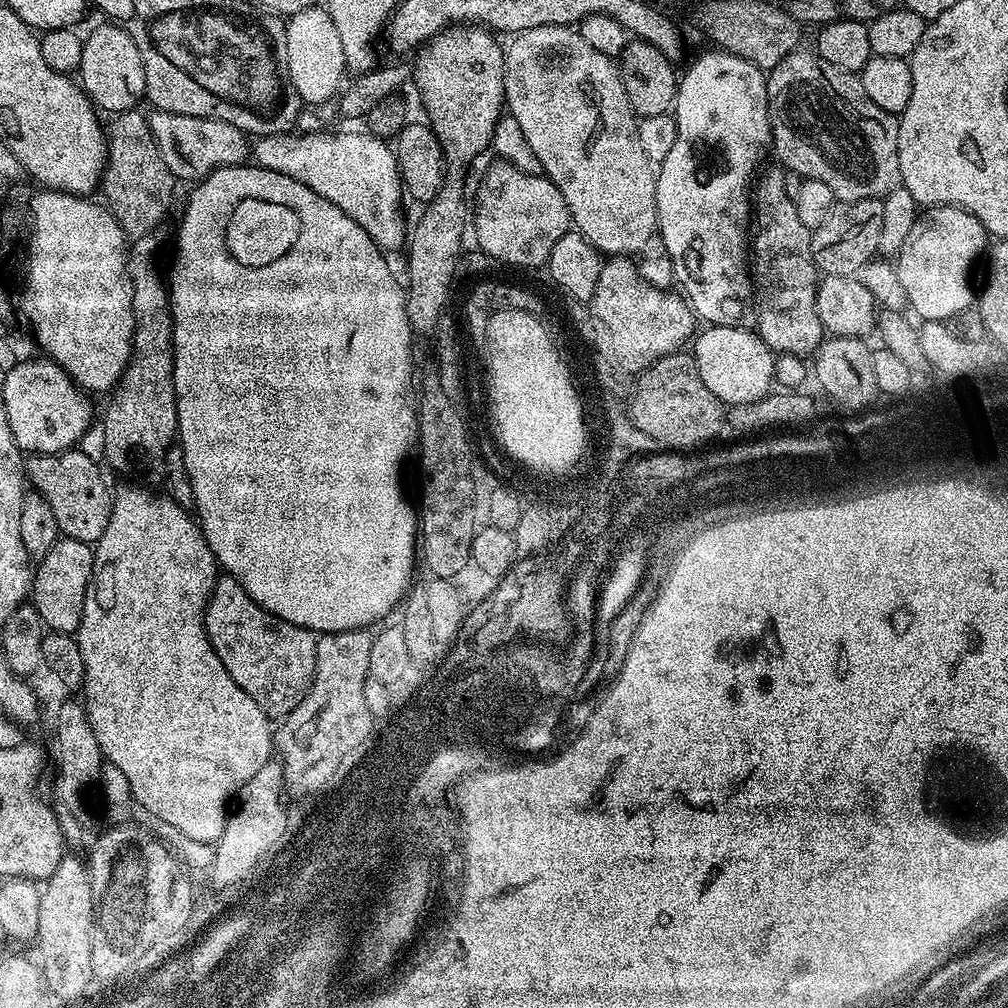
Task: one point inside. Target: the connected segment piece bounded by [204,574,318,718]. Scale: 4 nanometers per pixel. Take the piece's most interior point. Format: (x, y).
(274, 661)

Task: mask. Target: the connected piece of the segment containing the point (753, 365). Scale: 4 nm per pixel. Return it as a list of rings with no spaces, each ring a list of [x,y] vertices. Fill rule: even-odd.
[[[705,327],[705,332],[695,337],[696,352],[694,359],[696,369],[710,394],[718,397],[727,406],[743,405],[766,396],[772,384],[772,371],[776,364],[772,349],[762,342],[762,338],[755,331],[747,327],[717,328]]]

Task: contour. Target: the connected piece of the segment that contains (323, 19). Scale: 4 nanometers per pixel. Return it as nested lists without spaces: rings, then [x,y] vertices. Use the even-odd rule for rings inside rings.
[[[317,6],[299,11],[298,14],[287,19],[285,34],[288,77],[291,78],[291,84],[299,94],[301,101],[307,105],[316,106],[312,104],[322,104],[331,97],[333,99],[341,89],[342,83],[340,84],[340,82],[343,76],[346,76],[347,68],[345,55],[342,51],[341,35],[335,29],[333,19],[330,18],[327,9]]]

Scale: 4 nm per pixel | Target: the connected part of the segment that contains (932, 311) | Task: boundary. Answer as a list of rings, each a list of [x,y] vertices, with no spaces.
[[[932,210],[929,216],[921,215],[916,220],[913,228],[909,232],[908,240],[898,251],[898,271],[900,281],[908,295],[907,303],[910,308],[920,315],[924,320],[951,321],[961,313],[969,311],[968,303],[973,303],[972,284],[968,281],[968,275],[972,272],[972,263],[976,260],[976,255],[984,248],[986,233],[982,222],[974,218],[970,213],[963,210],[952,210],[949,216],[939,216],[939,211]]]

